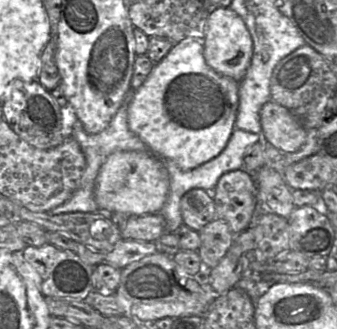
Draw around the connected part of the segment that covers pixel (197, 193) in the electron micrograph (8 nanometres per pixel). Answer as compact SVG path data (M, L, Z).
M191 189L181 199L181 216L183 224L197 232L205 225L216 219L216 206L214 201L214 189L207 192L203 189Z

